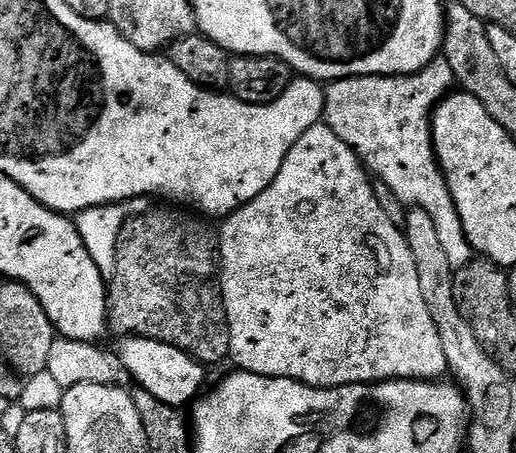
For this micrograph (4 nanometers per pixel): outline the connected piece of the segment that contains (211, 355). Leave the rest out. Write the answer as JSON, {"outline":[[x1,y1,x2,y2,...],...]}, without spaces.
{"outline":[[146,210,125,221,117,235,113,277,107,280,107,320,125,336,145,336,183,350,202,366,217,364,229,355,229,327,219,291,219,248,197,220,177,212]]}

